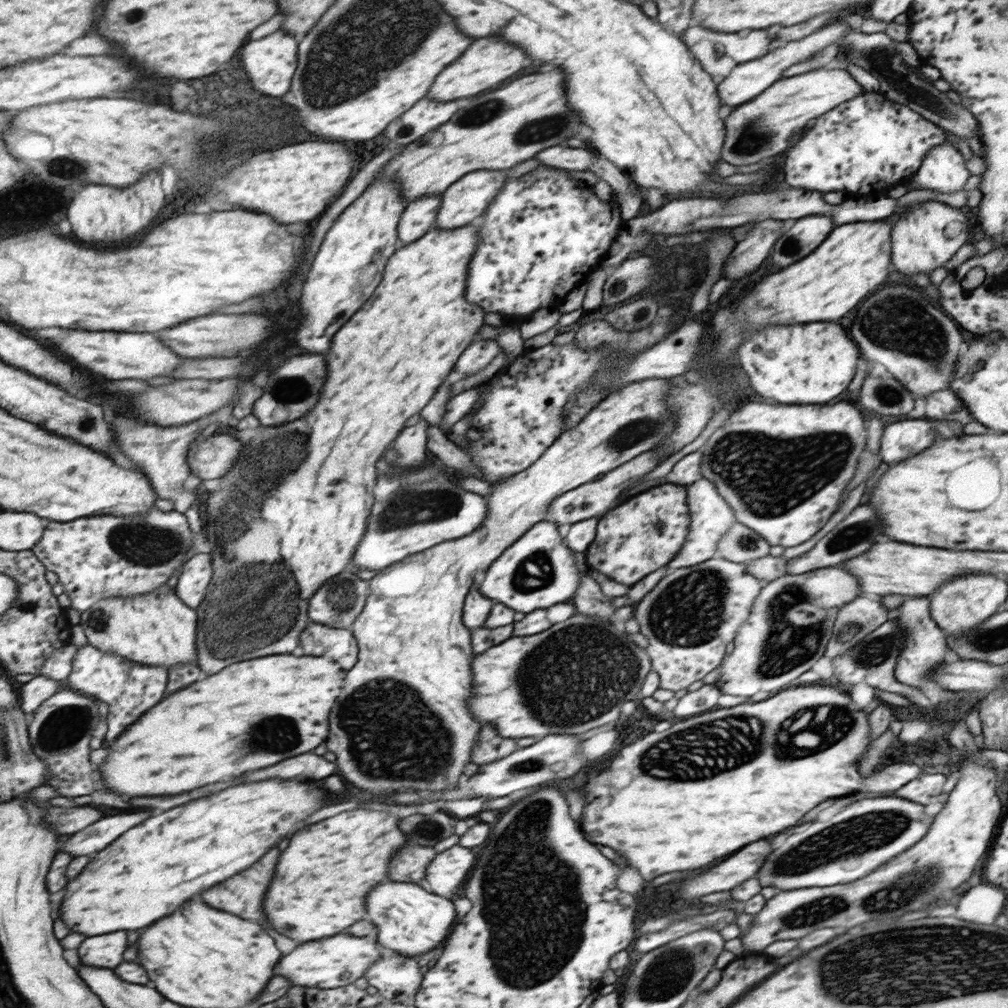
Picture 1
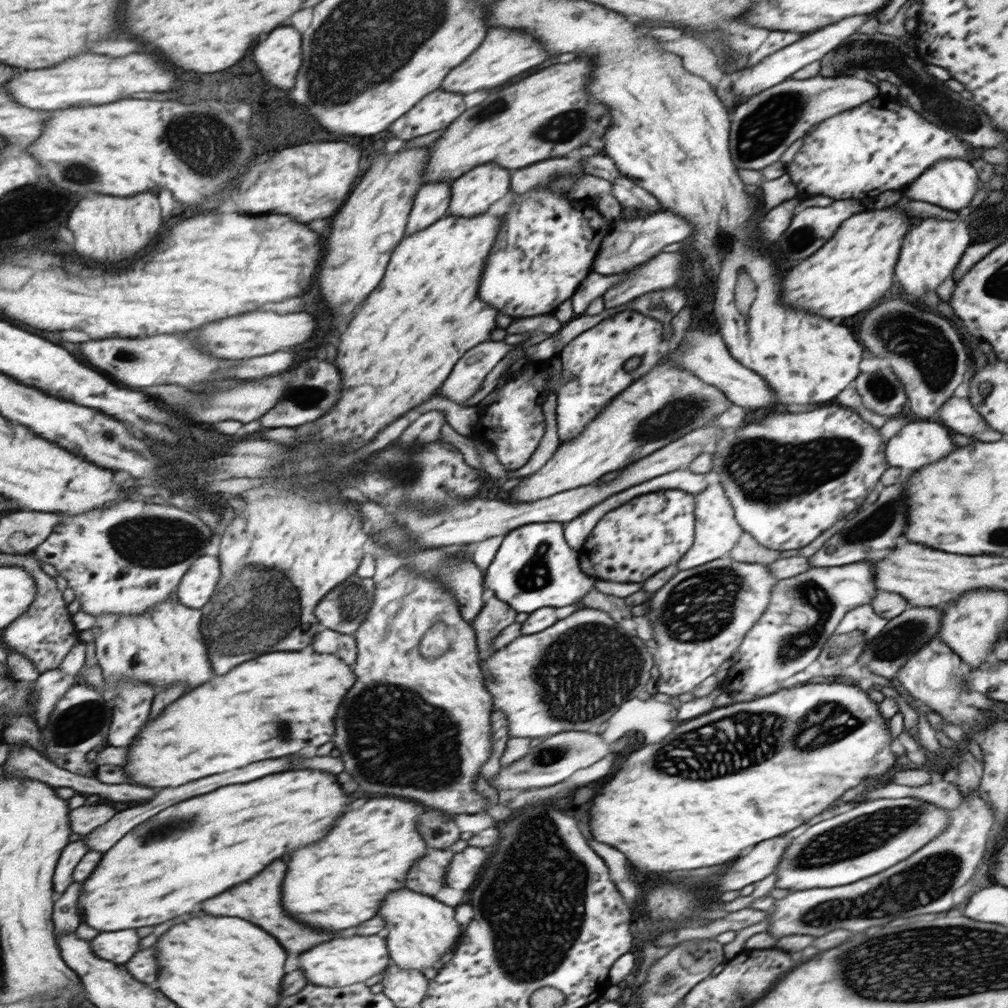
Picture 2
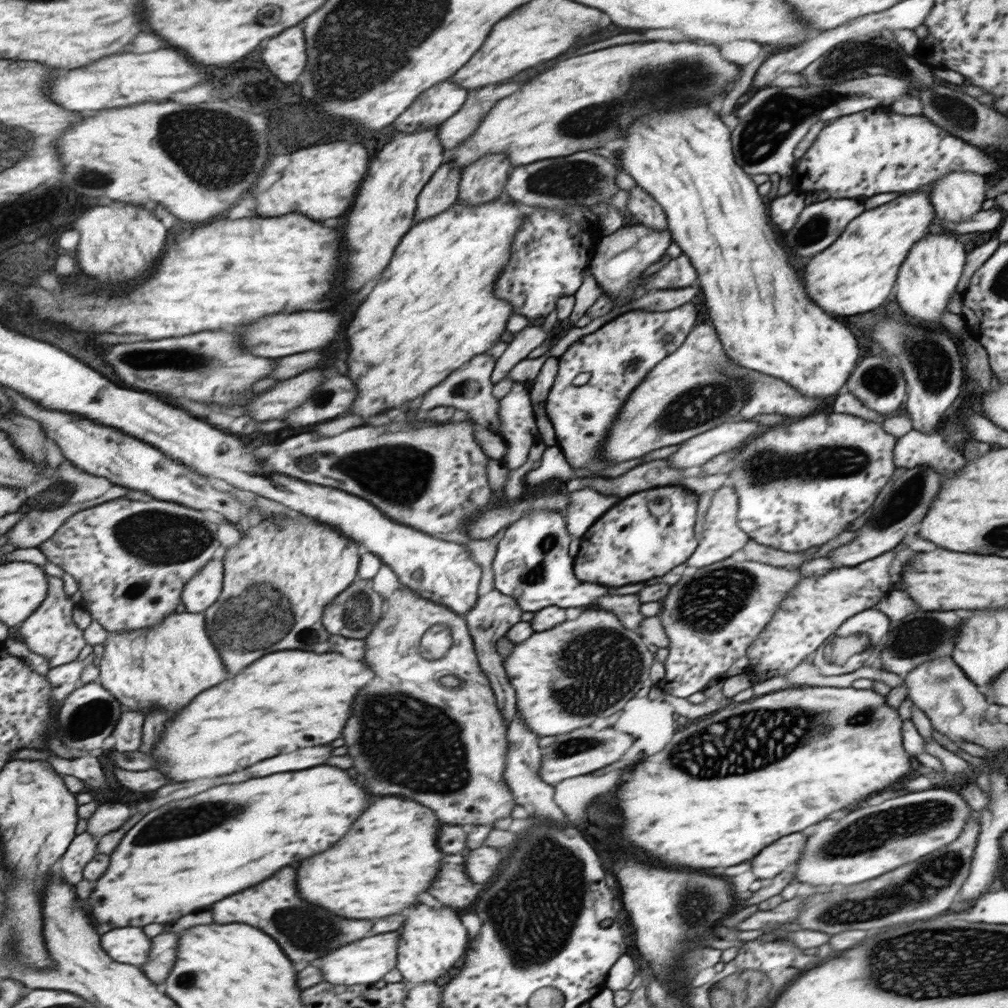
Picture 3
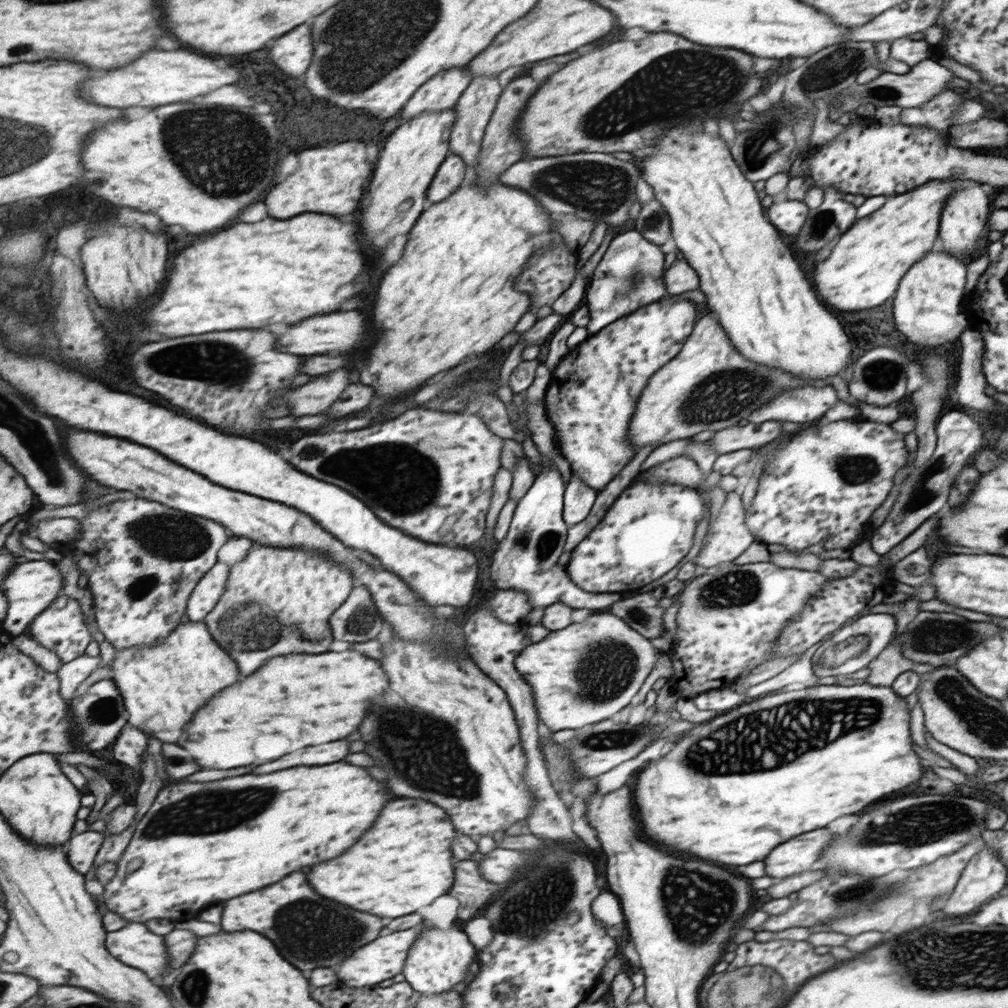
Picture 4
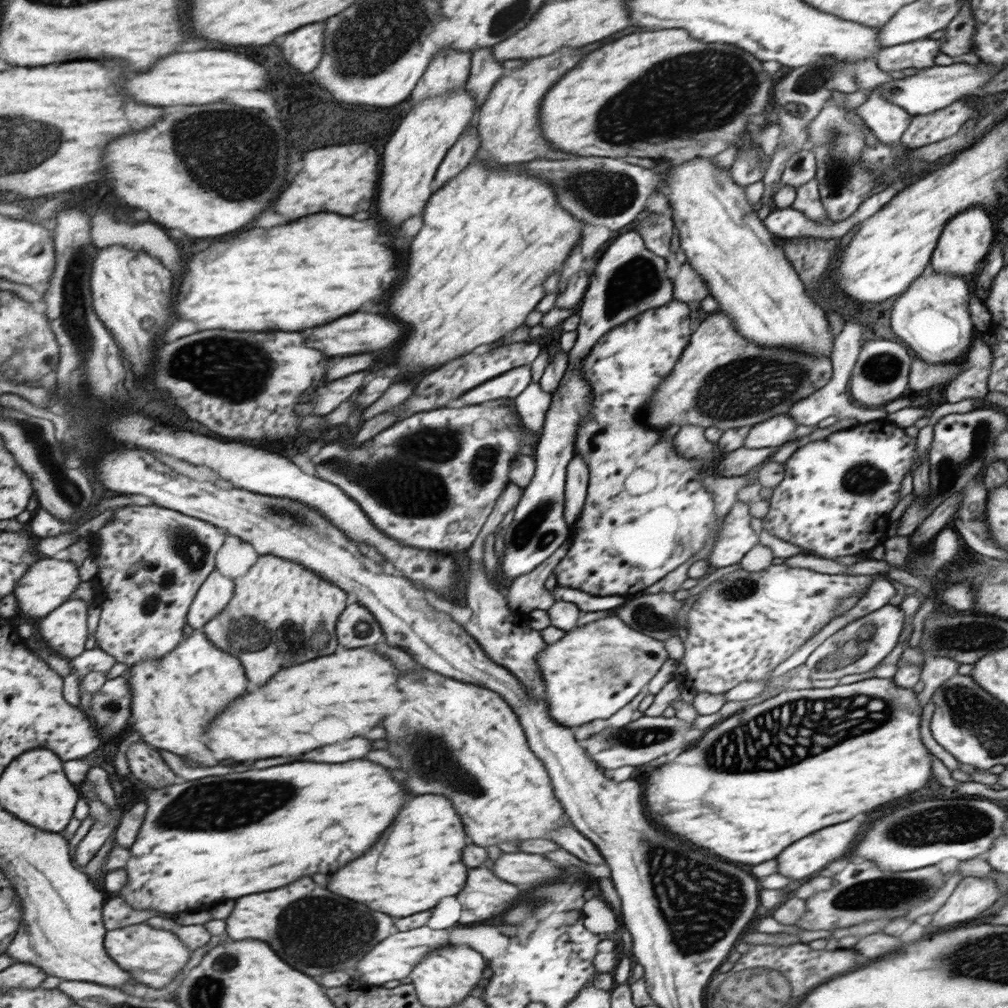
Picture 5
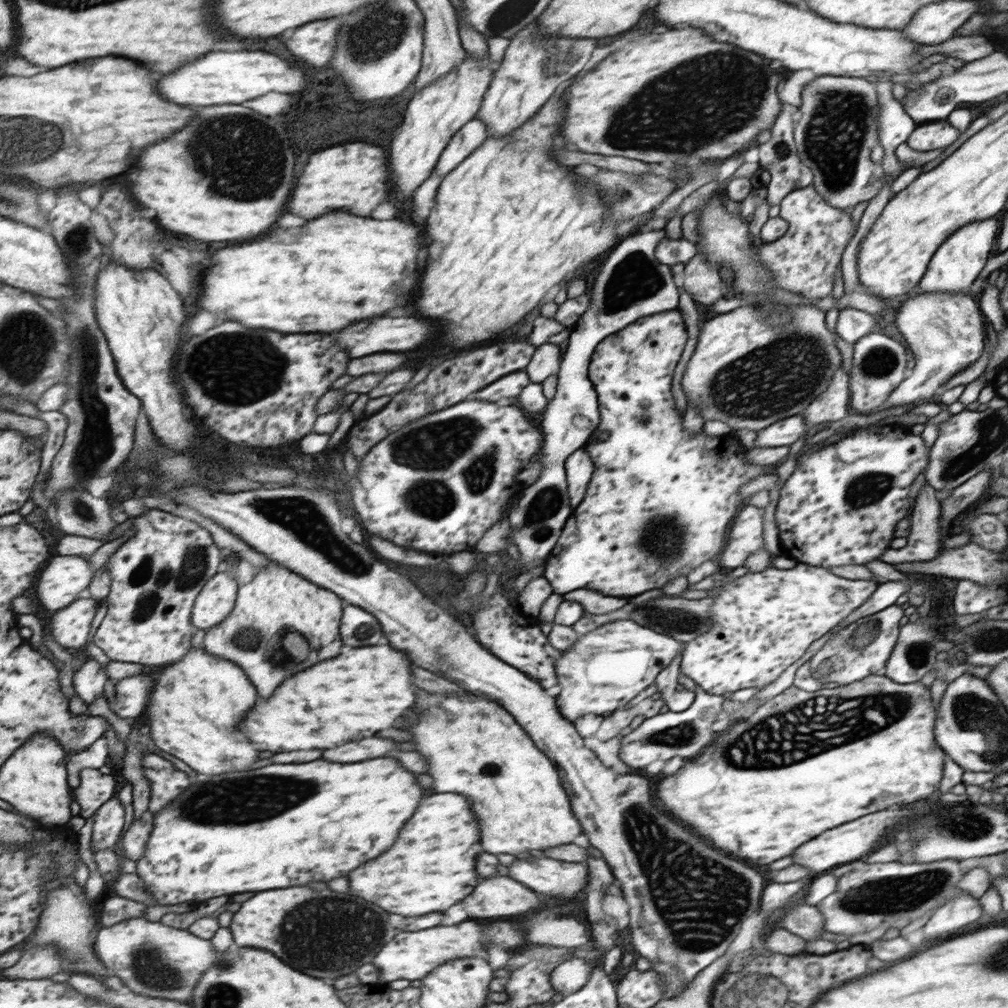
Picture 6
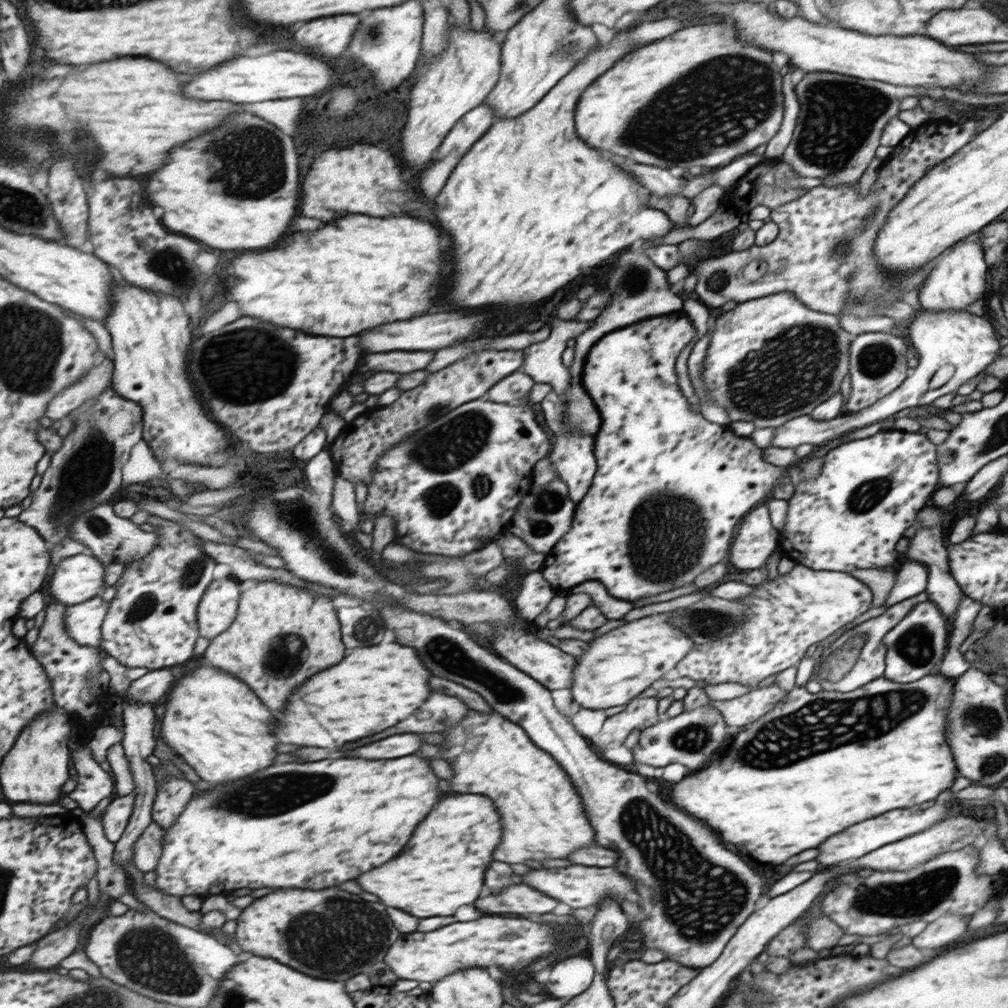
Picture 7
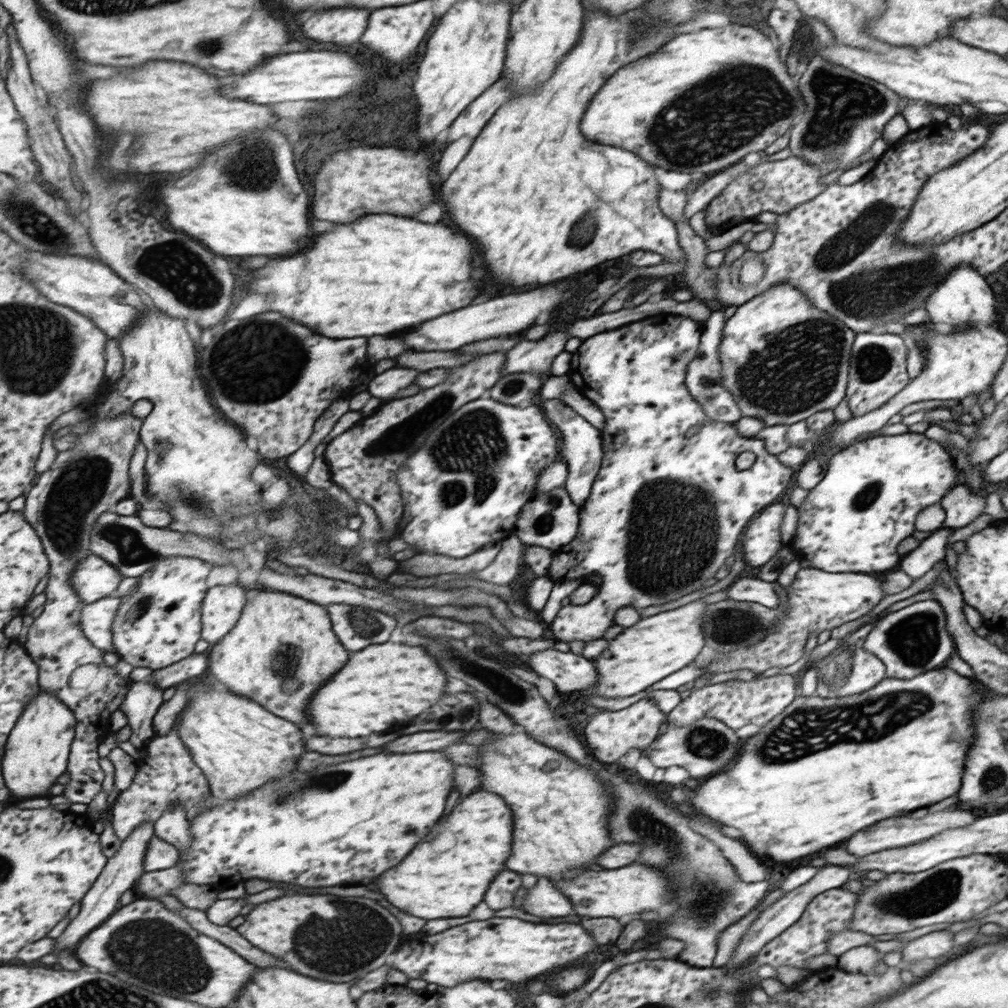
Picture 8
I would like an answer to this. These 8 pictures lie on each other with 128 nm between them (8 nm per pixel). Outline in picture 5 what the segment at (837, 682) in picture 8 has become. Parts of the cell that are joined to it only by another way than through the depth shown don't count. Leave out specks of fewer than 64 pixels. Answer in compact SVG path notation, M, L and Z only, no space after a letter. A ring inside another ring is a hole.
M889 603L881 608L846 624L843 628L825 638L817 648L814 648L803 663L810 671L810 680L823 678L841 678L847 674L861 674L879 664L891 650L902 628L904 614L895 605Z

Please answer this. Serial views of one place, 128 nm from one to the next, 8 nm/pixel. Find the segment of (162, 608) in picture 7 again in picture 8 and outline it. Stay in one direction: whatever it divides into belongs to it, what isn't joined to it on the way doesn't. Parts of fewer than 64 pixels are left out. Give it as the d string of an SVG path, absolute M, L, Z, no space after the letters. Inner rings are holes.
M171 556L137 577L138 582L134 589L122 598L120 612L113 621L113 644L116 647L113 652L119 655L120 660L133 664L135 668L147 667L156 671L184 661L195 652L197 642L202 639L202 612L205 597L210 590L207 580L212 567L213 564L201 558Z

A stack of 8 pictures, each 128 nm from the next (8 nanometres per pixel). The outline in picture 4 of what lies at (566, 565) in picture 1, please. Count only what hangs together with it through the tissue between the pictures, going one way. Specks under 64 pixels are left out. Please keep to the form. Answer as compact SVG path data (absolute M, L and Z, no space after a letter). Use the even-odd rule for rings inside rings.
M558 455L555 460L540 462L537 466L537 478L533 479L532 486L516 502L505 537L496 543L491 555L489 576L498 590L522 590L529 606L549 606L561 602L569 608L607 608L619 600L619 594L585 592L567 578L567 566L555 565L566 542L568 529L562 520L564 485L558 472L559 459Z

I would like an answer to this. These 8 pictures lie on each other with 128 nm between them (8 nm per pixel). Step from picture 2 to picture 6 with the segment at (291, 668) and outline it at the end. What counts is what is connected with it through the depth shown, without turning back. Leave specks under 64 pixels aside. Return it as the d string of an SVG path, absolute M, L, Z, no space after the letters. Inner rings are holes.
M345 646L337 658L295 674L281 684L273 698L259 702L257 710L249 714L249 722L241 726L241 740L261 752L337 748L389 728L415 702L413 688L407 660L401 652L389 646Z

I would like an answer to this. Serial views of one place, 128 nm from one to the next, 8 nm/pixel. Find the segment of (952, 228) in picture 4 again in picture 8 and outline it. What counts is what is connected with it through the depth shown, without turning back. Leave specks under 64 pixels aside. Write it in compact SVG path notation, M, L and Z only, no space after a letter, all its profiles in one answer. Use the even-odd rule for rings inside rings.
M957 265L945 280L939 282L935 291L929 294L923 308L931 322L944 322L951 324L952 330L975 327L975 325L989 324L995 318L995 304L993 294L987 286L987 282L969 265Z

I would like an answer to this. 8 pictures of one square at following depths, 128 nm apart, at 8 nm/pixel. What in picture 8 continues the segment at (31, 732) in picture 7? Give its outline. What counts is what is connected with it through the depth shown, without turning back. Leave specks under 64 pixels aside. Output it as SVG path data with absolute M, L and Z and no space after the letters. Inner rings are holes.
M42 689L39 696L29 702L9 736L6 749L5 782L15 796L45 796L51 786L57 784L57 780L67 772L69 752L76 740L77 725L76 714L61 698L57 698L57 694L49 694Z

